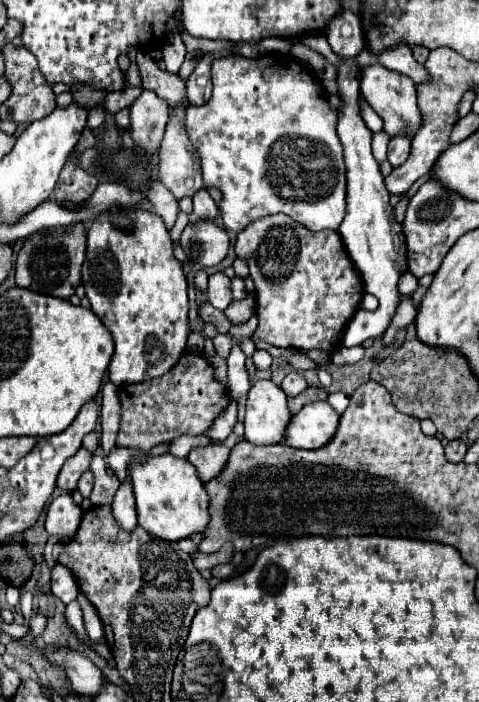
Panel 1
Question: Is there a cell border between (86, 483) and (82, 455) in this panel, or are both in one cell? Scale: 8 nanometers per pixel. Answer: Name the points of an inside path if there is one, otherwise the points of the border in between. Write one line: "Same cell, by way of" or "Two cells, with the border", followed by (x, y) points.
Two cells, with the border (77, 489), (77, 484), (80, 480), (80, 477), (87, 470), (89, 470)

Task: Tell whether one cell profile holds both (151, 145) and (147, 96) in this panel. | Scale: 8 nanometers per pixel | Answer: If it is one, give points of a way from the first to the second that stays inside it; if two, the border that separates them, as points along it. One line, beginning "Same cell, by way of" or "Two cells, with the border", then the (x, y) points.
Same cell, by way of (144, 138), (154, 115)

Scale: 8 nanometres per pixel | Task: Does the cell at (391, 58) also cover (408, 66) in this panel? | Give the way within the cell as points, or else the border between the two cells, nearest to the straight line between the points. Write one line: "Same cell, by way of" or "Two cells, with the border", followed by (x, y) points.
Same cell, by way of (400, 64)

